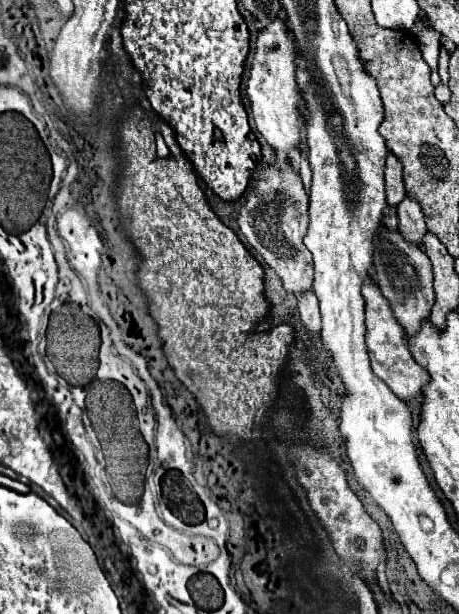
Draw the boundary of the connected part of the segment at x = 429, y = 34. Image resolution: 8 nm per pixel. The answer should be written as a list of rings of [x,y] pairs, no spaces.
[[[423,21],[415,23],[411,27],[411,33],[415,37],[415,41],[419,43],[419,49],[423,53],[423,59],[427,61],[427,65],[437,71],[437,59],[439,59],[439,47],[441,47],[441,33],[427,27]]]

